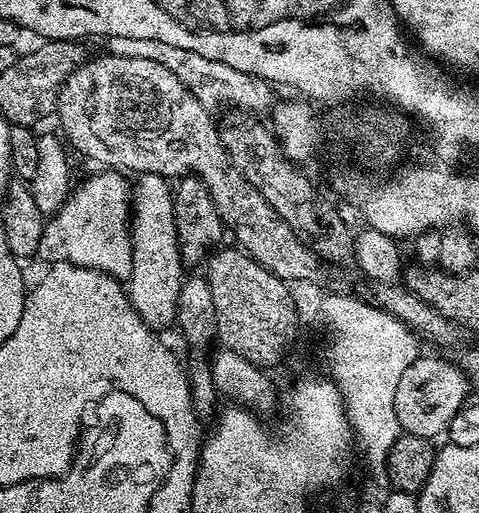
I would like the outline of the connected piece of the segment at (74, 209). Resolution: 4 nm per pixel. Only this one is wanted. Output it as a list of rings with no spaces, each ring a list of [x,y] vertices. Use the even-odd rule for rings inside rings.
[[[101,171],[98,177],[89,177],[77,190],[75,188],[61,202],[56,214],[48,218],[45,226],[44,252],[53,256],[54,262],[70,261],[73,265],[97,269],[116,279],[128,278],[133,271],[134,234],[131,232],[131,185],[117,171]]]

